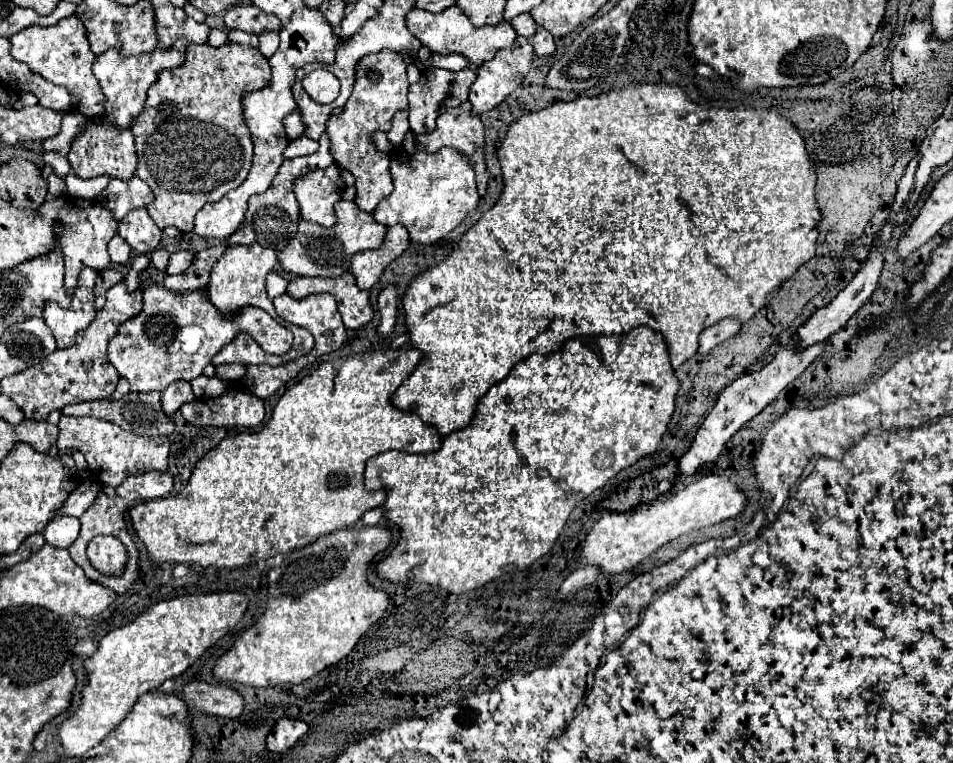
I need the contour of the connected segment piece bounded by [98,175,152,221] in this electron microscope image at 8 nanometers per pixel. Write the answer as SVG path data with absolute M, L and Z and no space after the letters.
M136 175L126 181L112 179L108 187L98 195L98 201L120 221L128 211L148 207L148 203L152 201L152 191Z

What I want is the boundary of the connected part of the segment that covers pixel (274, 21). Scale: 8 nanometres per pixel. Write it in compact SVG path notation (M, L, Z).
M256 5L232 7L224 15L224 23L228 29L240 29L254 35L262 35L266 31L280 31L280 25L282 25L276 15L268 15L260 11Z

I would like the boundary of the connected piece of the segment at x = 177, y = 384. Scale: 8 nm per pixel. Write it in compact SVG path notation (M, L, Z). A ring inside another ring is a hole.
M174 381L168 385L168 389L162 391L162 411L166 415L172 415L180 409L180 405L194 401L194 393L188 381Z

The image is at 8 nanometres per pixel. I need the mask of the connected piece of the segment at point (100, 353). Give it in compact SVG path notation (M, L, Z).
M122 281L110 287L106 293L104 309L98 311L96 319L88 329L76 333L76 343L68 349L56 349L42 363L6 377L2 381L2 395L10 397L24 411L28 419L36 419L36 421L44 421L50 411L62 409L64 405L108 399L114 393L120 379L114 365L106 359L108 341L118 333L118 327L124 321L140 313L142 293L144 293L144 283L140 283L138 289L132 293L128 293L126 283Z

